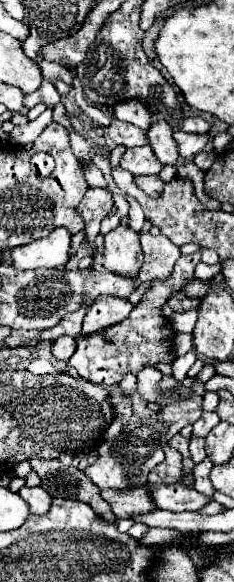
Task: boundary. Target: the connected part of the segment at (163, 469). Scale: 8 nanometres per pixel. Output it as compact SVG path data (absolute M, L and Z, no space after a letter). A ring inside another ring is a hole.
M169 444L163 448L163 452L165 452L165 460L149 472L149 484L175 484L183 476L181 454Z

